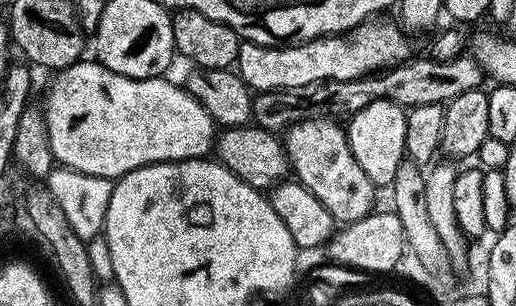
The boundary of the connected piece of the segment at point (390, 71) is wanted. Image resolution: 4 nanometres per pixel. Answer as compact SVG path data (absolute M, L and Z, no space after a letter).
M469 55L457 56L452 62L440 62L429 58L423 58L423 60L411 58L405 64L396 64L369 76L348 78L347 80L321 80L320 82L308 82L308 86L282 88L278 92L257 93L254 96L252 120L259 128L275 134L282 134L300 120L325 120L329 118L335 122L349 121L351 116L360 114L360 110L364 110L364 106L372 106L372 102L377 100L390 100L393 104L401 104L407 110L418 106L427 106L428 103L446 106L460 94L481 89L484 84L482 82L484 82L483 70Z

